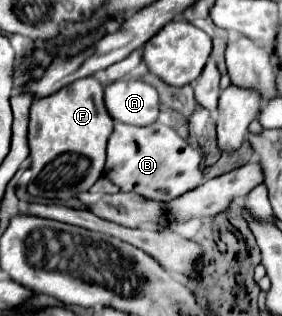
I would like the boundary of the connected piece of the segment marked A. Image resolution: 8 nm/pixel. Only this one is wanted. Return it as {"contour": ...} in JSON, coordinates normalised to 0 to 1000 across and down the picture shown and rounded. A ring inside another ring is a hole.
{"contour":[[[408,253],[365,278],[365,316],[408,386],[528,399],[564,367],[557,285],[507,253]]]}

